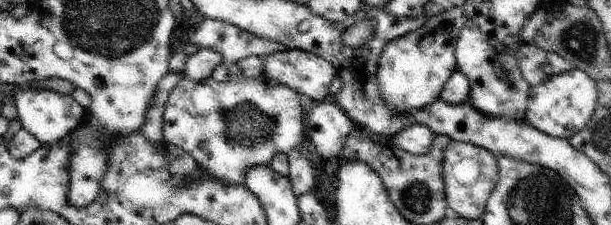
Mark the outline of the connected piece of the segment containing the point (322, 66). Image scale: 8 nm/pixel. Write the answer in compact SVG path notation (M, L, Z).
M289 49L262 56L264 74L274 83L290 85L294 91L318 103L330 97L329 87L338 71L326 59L311 52Z

